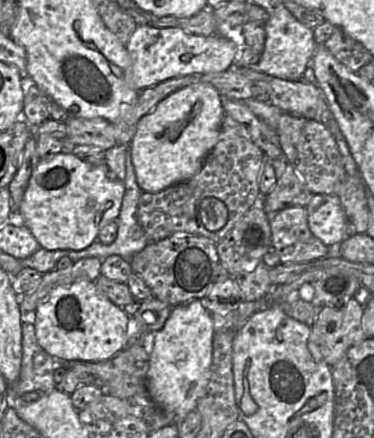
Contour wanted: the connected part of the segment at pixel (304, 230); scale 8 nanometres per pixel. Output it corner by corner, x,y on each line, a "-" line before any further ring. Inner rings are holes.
290,207
269,216
272,247
277,251
281,264
301,264
328,256
329,247
316,238
309,229
306,207

